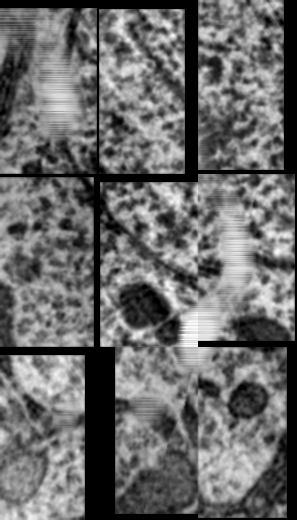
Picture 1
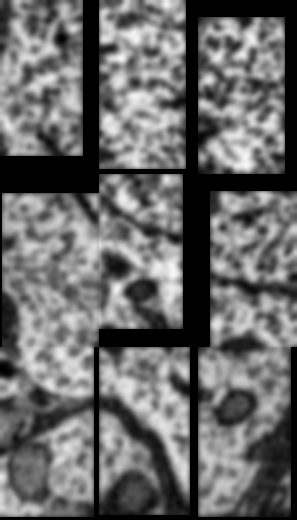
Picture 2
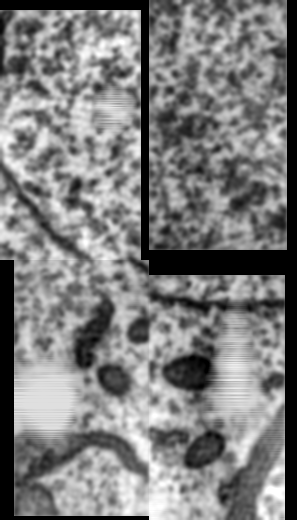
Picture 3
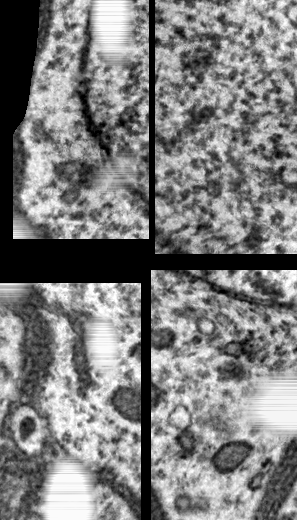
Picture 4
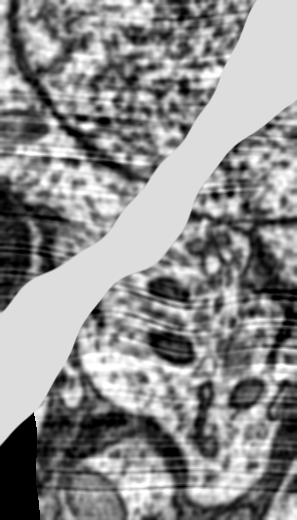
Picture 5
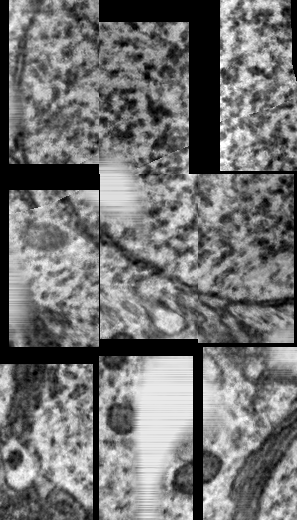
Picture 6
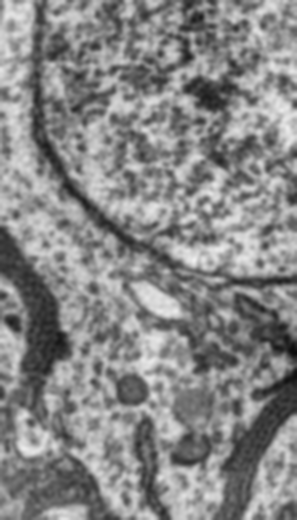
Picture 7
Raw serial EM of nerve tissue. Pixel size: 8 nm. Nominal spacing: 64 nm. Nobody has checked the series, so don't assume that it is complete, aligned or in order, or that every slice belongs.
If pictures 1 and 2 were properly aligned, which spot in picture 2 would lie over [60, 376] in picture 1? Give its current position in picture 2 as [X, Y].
[62, 356]

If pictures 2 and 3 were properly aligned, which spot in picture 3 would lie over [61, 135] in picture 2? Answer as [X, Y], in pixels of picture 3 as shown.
[35, 193]

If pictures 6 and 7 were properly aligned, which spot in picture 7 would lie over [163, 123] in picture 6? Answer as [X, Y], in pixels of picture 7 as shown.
[194, 69]

